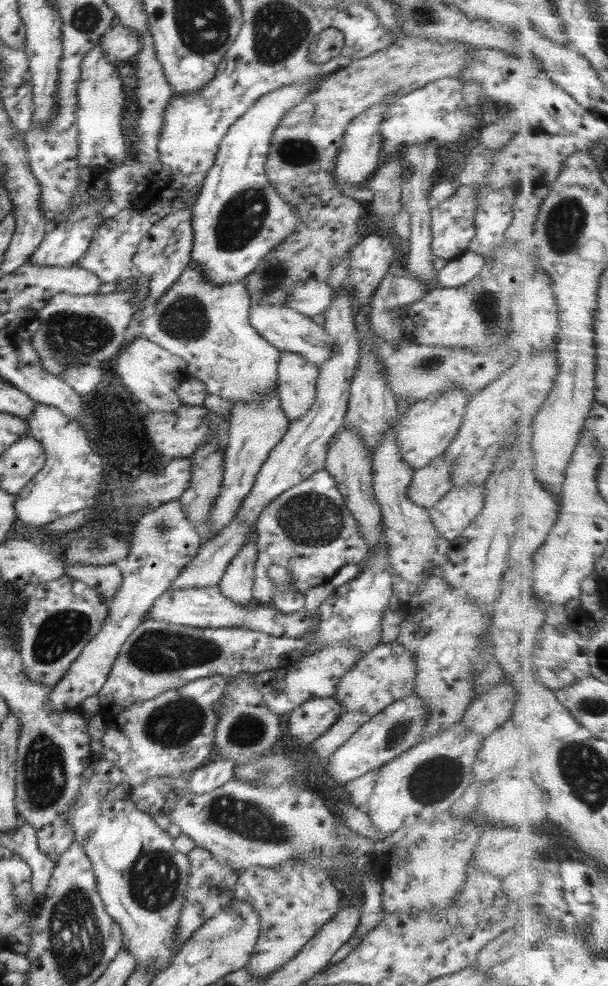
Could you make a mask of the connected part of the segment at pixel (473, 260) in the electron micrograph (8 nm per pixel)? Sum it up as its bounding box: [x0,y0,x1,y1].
[436,252,484,288]

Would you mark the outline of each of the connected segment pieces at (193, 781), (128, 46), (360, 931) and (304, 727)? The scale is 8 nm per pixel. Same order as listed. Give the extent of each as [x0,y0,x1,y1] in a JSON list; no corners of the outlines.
[[187,761,234,794],[101,23,141,64],[329,872,388,964],[288,697,344,744]]

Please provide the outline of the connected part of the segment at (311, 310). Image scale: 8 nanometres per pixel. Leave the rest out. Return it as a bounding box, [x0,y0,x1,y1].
[285,279,334,316]

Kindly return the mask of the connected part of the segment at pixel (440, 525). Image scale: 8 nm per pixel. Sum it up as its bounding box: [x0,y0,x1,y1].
[428,484,484,541]

